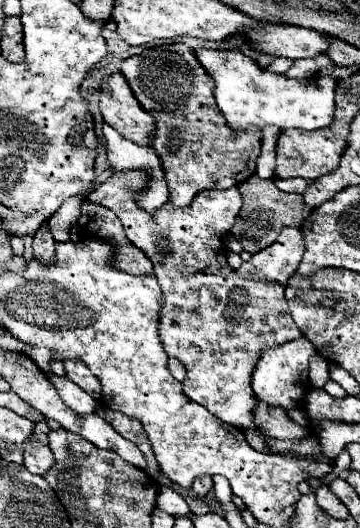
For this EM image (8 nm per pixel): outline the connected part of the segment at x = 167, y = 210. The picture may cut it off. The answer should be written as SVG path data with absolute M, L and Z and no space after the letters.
M142 171L116 173L96 191L92 191L88 195L88 201L114 211L118 219L124 223L128 241L140 251L144 251L144 255L152 261L154 275L162 287L158 333L168 357L176 357L186 367L186 379L182 381L186 397L206 407L212 415L216 415L224 423L230 423L238 429L256 429L252 419L252 409L256 405L256 399L250 387L256 357L266 347L278 347L302 335L296 323L292 321L288 303L284 299L284 289L288 277L294 275L294 271L302 261L304 235L300 233L300 229L290 229L290 227L284 229L278 235L278 241L270 247L270 253L256 253L248 263L242 263L242 267L234 271L226 263L226 249L220 243L220 235L229 233L230 227L233 227L238 217L238 211L242 207L240 191L236 187L226 191L202 191L194 197L190 207L174 209L170 203L166 203L158 213L150 215L138 209L138 205L134 203L134 193L144 189L146 183L148 175L144 175Z

